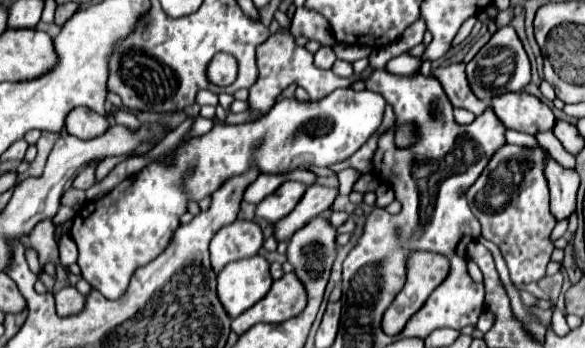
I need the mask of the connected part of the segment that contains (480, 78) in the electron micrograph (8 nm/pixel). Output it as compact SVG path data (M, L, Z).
M511 25L501 27L487 45L481 47L481 51L467 63L467 79L471 85L471 91L485 103L491 101L491 97L511 93L511 91L523 91L523 87L531 81L531 65L529 57Z

